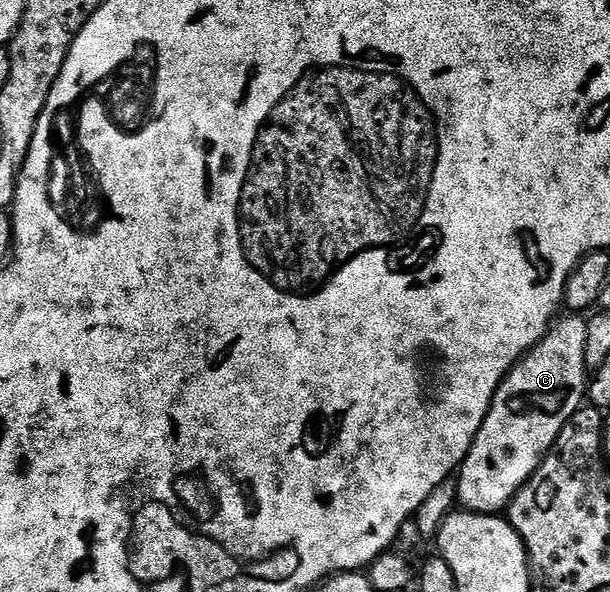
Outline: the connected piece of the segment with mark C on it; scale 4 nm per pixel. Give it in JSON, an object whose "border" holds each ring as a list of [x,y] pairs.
{"border":[[[580,316],[568,317],[572,318],[561,317],[553,321],[538,345],[532,347],[513,366],[498,388],[490,412],[458,471],[458,502],[465,511],[499,515],[512,497],[530,481],[532,473],[540,467],[548,449],[554,444],[554,440],[558,440],[558,432],[562,432],[567,422],[585,405],[590,381],[590,371],[586,364],[588,323]]]}

